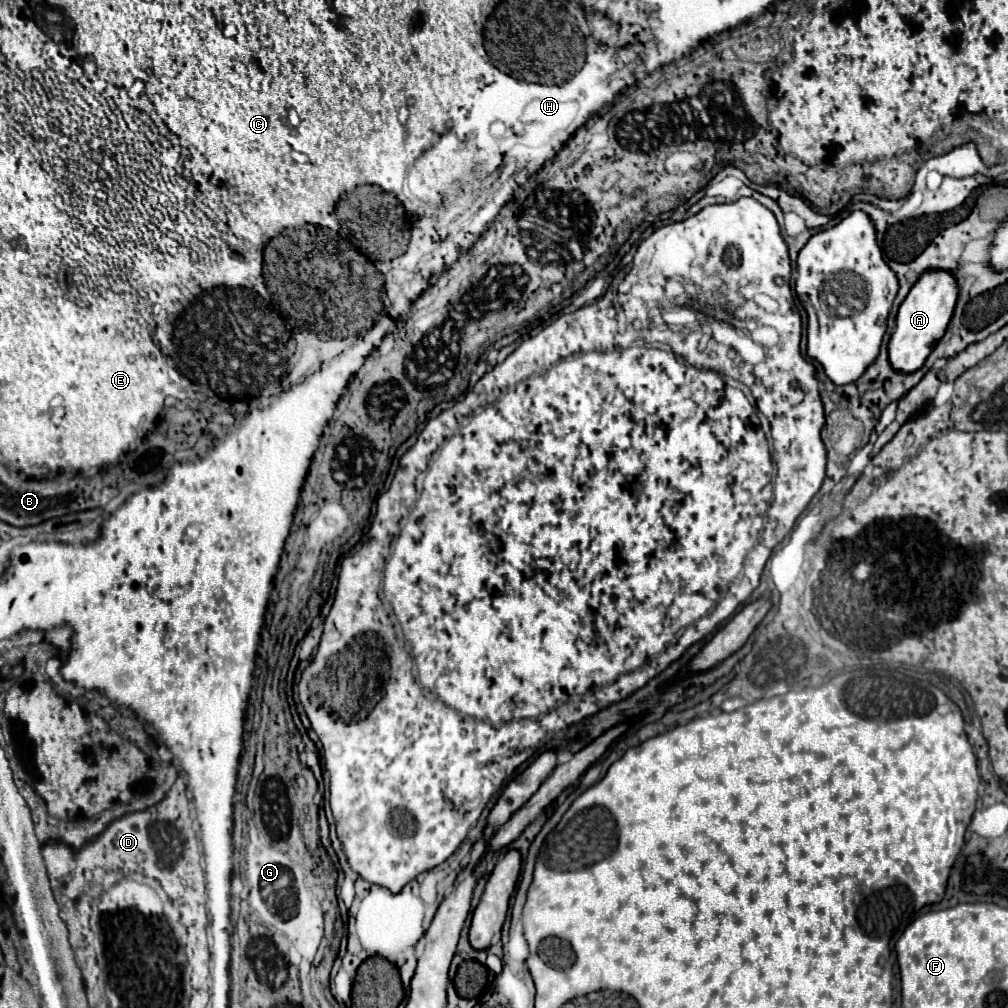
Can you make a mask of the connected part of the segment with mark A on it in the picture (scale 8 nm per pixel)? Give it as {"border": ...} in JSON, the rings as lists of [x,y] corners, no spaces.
{"border":[[[924,272],[924,276],[914,284],[910,294],[902,302],[896,316],[896,330],[892,332],[888,342],[888,362],[892,370],[912,374],[922,368],[932,348],[946,332],[948,320],[952,318],[956,306],[956,296],[958,288],[952,272]]]}

